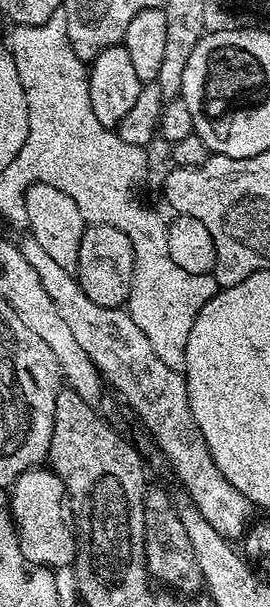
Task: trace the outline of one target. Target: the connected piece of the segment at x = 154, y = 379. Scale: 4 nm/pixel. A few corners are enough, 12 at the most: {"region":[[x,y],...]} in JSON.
{"region":[[34,238],[24,260],[98,373],[142,417],[222,538],[252,503],[224,480],[185,377],[129,312],[88,300]]}

